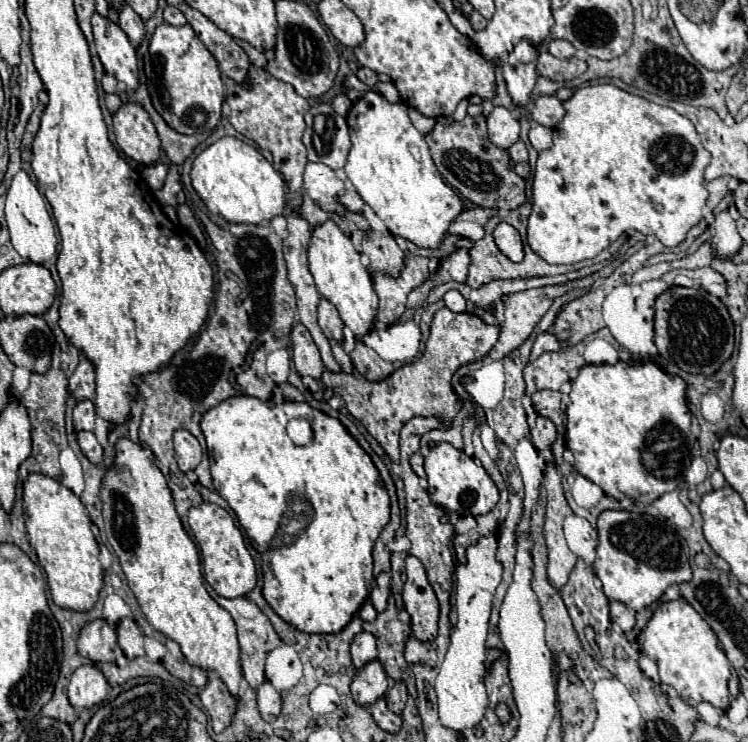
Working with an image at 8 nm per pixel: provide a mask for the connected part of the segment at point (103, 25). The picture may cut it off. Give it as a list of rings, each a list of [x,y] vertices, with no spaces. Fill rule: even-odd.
[[[99,14],[93,16],[91,24],[93,24],[95,48],[105,72],[123,82],[127,86],[125,88],[127,94],[135,94],[135,90],[139,88],[137,56],[135,48],[129,44],[129,38],[125,36],[125,32],[121,32],[117,24]]]

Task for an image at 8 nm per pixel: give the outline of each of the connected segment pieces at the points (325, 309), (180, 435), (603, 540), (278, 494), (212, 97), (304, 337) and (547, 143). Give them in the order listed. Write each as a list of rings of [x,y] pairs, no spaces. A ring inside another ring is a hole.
[[[321,298],[319,304],[319,326],[327,340],[343,340],[343,322],[337,314],[337,308],[333,308],[333,304],[329,304],[325,298]]]
[[[177,430],[173,440],[175,440],[175,460],[179,464],[179,470],[181,472],[195,470],[203,456],[199,440],[187,430]]]
[[[605,510],[599,514],[597,534],[599,544],[593,568],[609,600],[617,600],[631,610],[641,610],[655,604],[667,586],[691,580],[687,542],[673,526],[651,514]]]
[[[233,396],[225,402],[221,402],[219,406],[211,408],[209,412],[205,412],[203,420],[201,420],[201,430],[205,434],[207,440],[207,452],[209,452],[209,462],[211,462],[211,476],[213,476],[213,486],[215,490],[221,494],[221,498],[225,498],[225,502],[233,508],[239,524],[243,526],[247,538],[257,546],[255,550],[261,554],[263,564],[263,598],[267,600],[267,604],[275,610],[275,614],[279,618],[283,618],[285,622],[289,622],[291,626],[295,626],[297,630],[305,632],[305,634],[335,634],[341,632],[349,620],[357,614],[357,610],[361,608],[361,604],[369,598],[369,592],[373,588],[373,544],[377,540],[377,536],[381,534],[381,530],[385,528],[385,524],[389,522],[389,496],[387,490],[383,486],[383,480],[377,472],[377,468],[373,466],[371,458],[367,456],[367,452],[353,440],[353,436],[343,428],[343,424],[307,404],[299,404],[299,402],[283,402],[283,404],[273,404],[269,402],[261,402],[253,396]],[[293,418],[303,418],[313,426],[315,438],[311,442],[311,446],[295,446],[289,438],[287,438],[287,422]]]
[[[161,24],[149,42],[151,68],[145,68],[149,94],[153,106],[173,130],[199,130],[211,132],[221,118],[221,104],[225,100],[225,84],[217,60],[199,40],[189,24],[175,28]],[[205,114],[205,116],[203,116]]]
[[[295,324],[291,332],[291,352],[293,352],[293,364],[299,376],[311,376],[315,380],[321,378],[325,366],[321,364],[321,356],[317,352],[317,346],[313,344],[313,338],[309,332],[305,332],[303,324]]]
[[[533,124],[533,126],[531,126],[531,132],[529,132],[529,140],[531,140],[533,148],[535,148],[537,152],[541,152],[541,150],[547,150],[547,148],[553,146],[551,134],[553,134],[551,128],[547,128],[547,126],[539,126],[539,124]]]

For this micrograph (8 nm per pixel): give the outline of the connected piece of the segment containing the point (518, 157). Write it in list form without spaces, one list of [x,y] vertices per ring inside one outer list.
[[[517,140],[517,142],[509,148],[509,156],[511,156],[513,162],[527,162],[527,160],[529,160],[527,148],[525,148],[525,144],[523,144],[521,140]]]

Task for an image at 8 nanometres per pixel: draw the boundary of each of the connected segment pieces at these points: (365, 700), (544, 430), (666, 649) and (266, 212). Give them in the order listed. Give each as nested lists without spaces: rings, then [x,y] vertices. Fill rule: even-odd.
[[[373,660],[357,670],[351,682],[351,696],[359,706],[369,706],[387,692],[387,676],[383,666]]]
[[[537,416],[535,428],[531,430],[531,442],[539,452],[545,450],[545,448],[551,448],[551,444],[555,442],[555,426],[553,426],[553,422],[543,418],[543,416]]]
[[[685,600],[661,604],[653,612],[643,636],[643,652],[657,662],[661,684],[673,686],[683,702],[691,706],[699,702],[709,702],[715,708],[729,706],[731,694],[727,688],[727,680],[731,676],[731,664],[721,650],[715,632],[693,610],[693,606],[689,606]]]
[[[227,136],[227,138],[217,140],[209,148],[205,148],[193,162],[191,180],[193,180],[195,192],[201,196],[201,200],[209,208],[209,212],[221,214],[227,222],[261,224],[261,222],[269,222],[271,218],[283,214],[283,210],[285,210],[285,180],[283,180],[283,176],[251,144],[245,144],[237,138]]]

